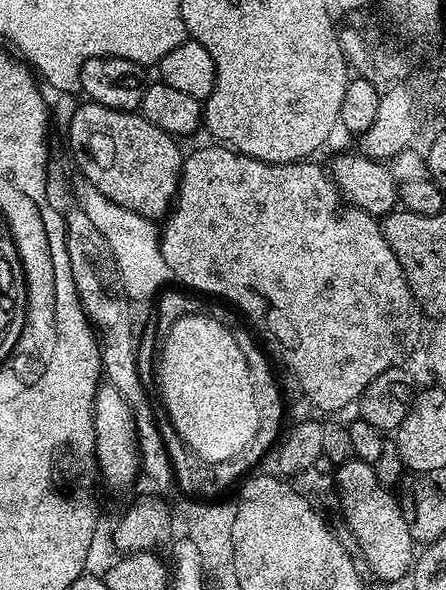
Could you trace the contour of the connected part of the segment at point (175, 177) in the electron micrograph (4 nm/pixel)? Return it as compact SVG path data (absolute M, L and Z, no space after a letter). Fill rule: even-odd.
M83 101L83 104L71 115L71 124L67 127L67 139L71 142L71 155L79 166L86 182L105 193L109 201L121 205L130 211L136 211L146 219L155 221L170 212L175 195L179 192L179 177L183 173L184 152L179 152L176 136L168 131L157 129L144 115L135 111L118 111L100 103Z

